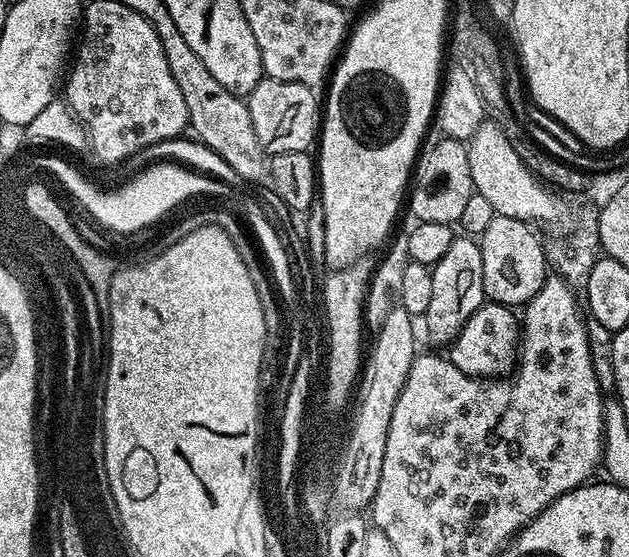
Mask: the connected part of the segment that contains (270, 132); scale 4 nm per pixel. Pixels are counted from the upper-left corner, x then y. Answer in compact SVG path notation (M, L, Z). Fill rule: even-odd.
M263 78L249 96L245 97L248 114L252 114L252 130L256 130L256 138L260 142L262 151L275 156L276 154L289 154L292 150L310 152L315 147L316 137L320 132L320 100L316 97L315 89L297 84L296 82L280 82Z

